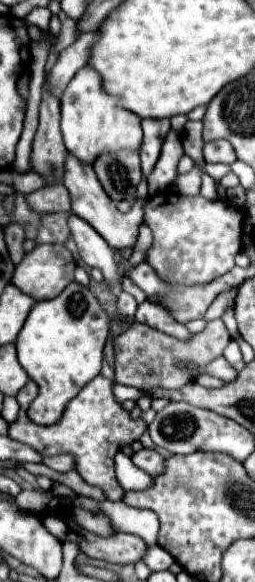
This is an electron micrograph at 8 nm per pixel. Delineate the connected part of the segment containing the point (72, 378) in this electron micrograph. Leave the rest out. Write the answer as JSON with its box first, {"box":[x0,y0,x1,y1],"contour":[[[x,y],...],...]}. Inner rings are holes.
{"box":[16,281,110,425],"contour":[[[72,281],[58,297],[34,303],[16,339],[18,361],[40,387],[40,395],[28,409],[28,417],[34,423],[52,425],[58,421],[66,403],[74,399],[88,381],[100,375],[108,331],[110,315],[98,303],[94,293],[76,281]]]}

